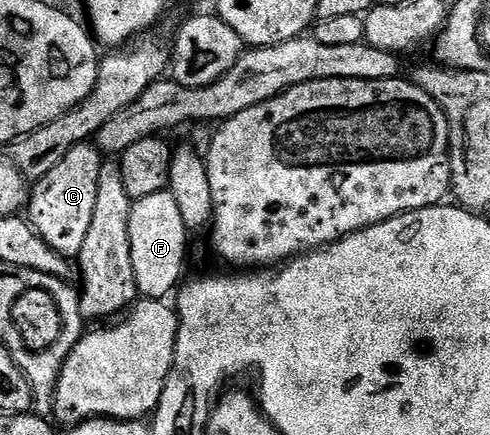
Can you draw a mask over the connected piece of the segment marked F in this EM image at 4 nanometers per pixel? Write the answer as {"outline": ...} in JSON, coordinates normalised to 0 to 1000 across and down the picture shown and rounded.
{"outline":[[[343,437],[302,446],[302,455],[271,462],[261,501],[261,556],[269,566],[269,630],[278,639],[282,680],[300,690],[339,690],[373,651],[371,623],[380,616],[380,540],[384,526],[359,455]]]}

